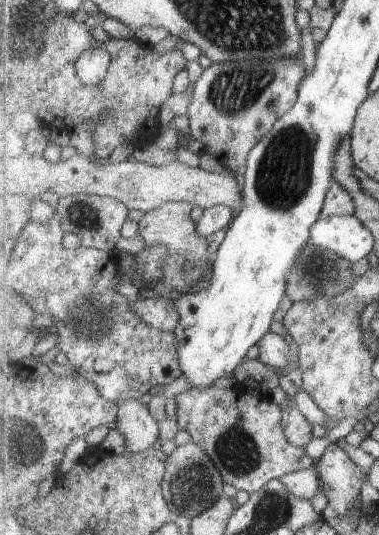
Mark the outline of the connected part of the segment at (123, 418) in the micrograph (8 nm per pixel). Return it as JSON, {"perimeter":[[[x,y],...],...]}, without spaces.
{"perimeter":[[[127,400],[122,402],[117,414],[117,428],[126,437],[127,450],[131,453],[143,453],[160,440],[160,424],[155,415],[150,412],[149,405],[142,404],[140,400]]]}

